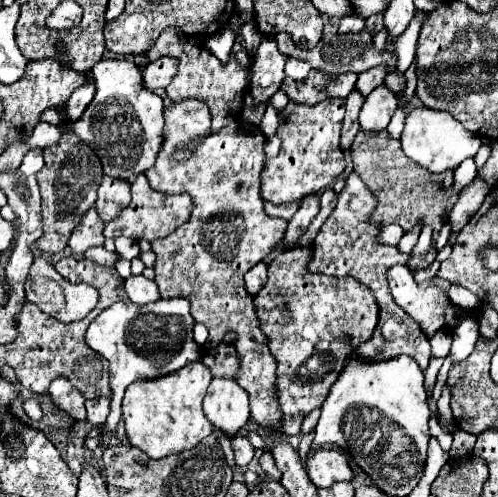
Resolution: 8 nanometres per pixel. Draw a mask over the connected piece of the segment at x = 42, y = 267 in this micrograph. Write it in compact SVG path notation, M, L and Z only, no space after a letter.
M41 255L35 257L35 261L33 261L33 265L31 265L29 273L27 273L27 279L25 279L25 295L27 295L27 299L31 299L31 303L39 305L41 311L45 311L47 315L53 315L55 319L59 319L63 323L71 323L71 321L83 319L95 307L95 303L99 299L97 291L91 285L85 285L85 283L73 285L73 283L69 283Z

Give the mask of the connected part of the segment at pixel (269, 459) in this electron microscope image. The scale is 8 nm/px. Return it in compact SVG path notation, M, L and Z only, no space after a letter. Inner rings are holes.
M265 451L263 455L261 455L261 459L259 459L259 465L261 465L261 469L271 477L271 479L275 479L275 481L279 481L281 479L281 471L277 469L277 465L275 465L275 459L273 459L273 455L269 453L269 451Z

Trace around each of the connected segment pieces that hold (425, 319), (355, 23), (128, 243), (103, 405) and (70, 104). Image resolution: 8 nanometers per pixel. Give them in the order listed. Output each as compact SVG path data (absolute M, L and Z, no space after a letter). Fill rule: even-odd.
M393 265L393 267L389 267L389 269L387 269L387 283L389 283L389 291L391 291L395 303L397 303L407 315L411 315L417 323L421 323L423 333L425 333L427 337L433 337L433 333L439 331L439 329L453 329L461 319L471 317L471 315L477 317L477 315L481 313L481 309L477 309L477 311L465 311L465 309L461 309L461 307L449 303L449 301L445 299L445 295L439 291L439 287L435 287L435 285L431 285L431 283L425 283L425 285L415 283L413 271L411 271L407 265Z
M345 15L339 23L339 33L359 33L365 27L365 19L359 15Z
M119 237L115 239L115 247L117 247L117 253L125 259L135 259L139 255L139 245L133 241L133 239L125 239L125 237Z
M97 397L97 399L87 399L85 401L87 409L87 421L93 425L103 425L107 415L109 415L109 399L107 397Z
M87 83L85 87L77 87L77 91L67 101L67 115L71 121L75 121L83 115L83 111L91 103L93 95L95 95L95 83Z

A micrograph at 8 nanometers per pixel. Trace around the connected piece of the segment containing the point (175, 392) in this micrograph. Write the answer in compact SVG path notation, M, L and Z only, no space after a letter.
M193 361L163 379L133 383L125 391L123 399L125 435L129 443L133 447L139 447L151 459L163 459L167 455L193 449L201 439L213 433L213 427L201 409L209 381L211 373L207 367L201 361Z

